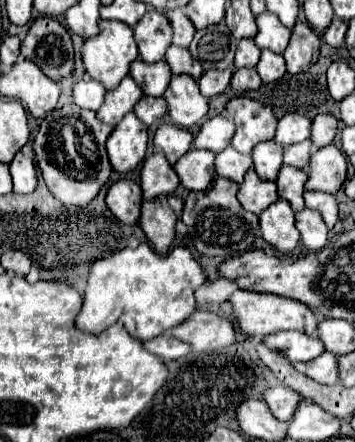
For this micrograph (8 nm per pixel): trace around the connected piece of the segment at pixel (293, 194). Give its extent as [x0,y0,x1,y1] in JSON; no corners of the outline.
[277,166,307,212]

